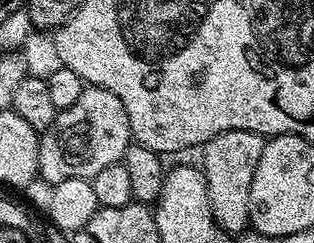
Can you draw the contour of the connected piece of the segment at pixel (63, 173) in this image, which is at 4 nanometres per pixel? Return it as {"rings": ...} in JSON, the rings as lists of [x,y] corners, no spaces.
{"rings":[[[86,86],[83,94],[79,94],[79,99],[75,101],[75,106],[67,106],[67,110],[58,112],[55,122],[51,122],[47,131],[40,133],[37,171],[40,179],[42,181],[45,179],[46,185],[49,186],[67,182],[67,178],[89,180],[95,174],[99,174],[99,170],[118,163],[124,157],[130,143],[129,119],[127,110],[123,110],[123,102],[115,98],[111,90]]]}

